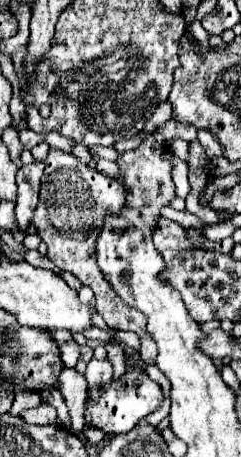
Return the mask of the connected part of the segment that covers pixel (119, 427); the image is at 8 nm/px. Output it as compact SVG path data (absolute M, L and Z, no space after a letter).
M138 369L126 371L126 375L118 383L110 383L106 387L88 389L88 397L94 401L86 407L86 423L92 423L100 429L104 429L108 435L116 435L122 431L130 431L134 423L138 423L142 417L154 413L164 403L162 387L152 381L146 373L140 373Z

